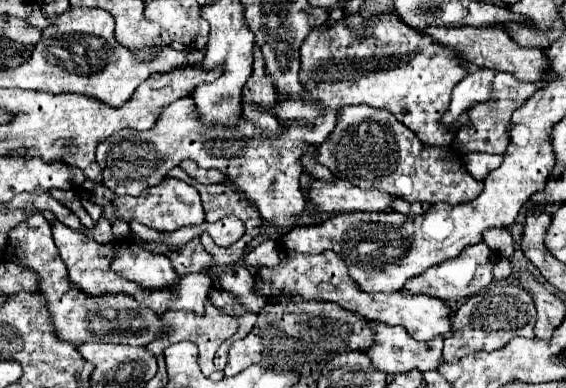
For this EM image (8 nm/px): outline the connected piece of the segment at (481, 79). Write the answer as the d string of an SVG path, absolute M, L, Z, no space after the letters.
M487 68L469 72L453 88L451 104L449 104L449 110L441 118L441 124L445 124L445 128L453 128L453 126L457 126L459 116L463 112L467 112L471 106L475 106L479 102L489 102L493 96L493 78L495 78L495 72Z

